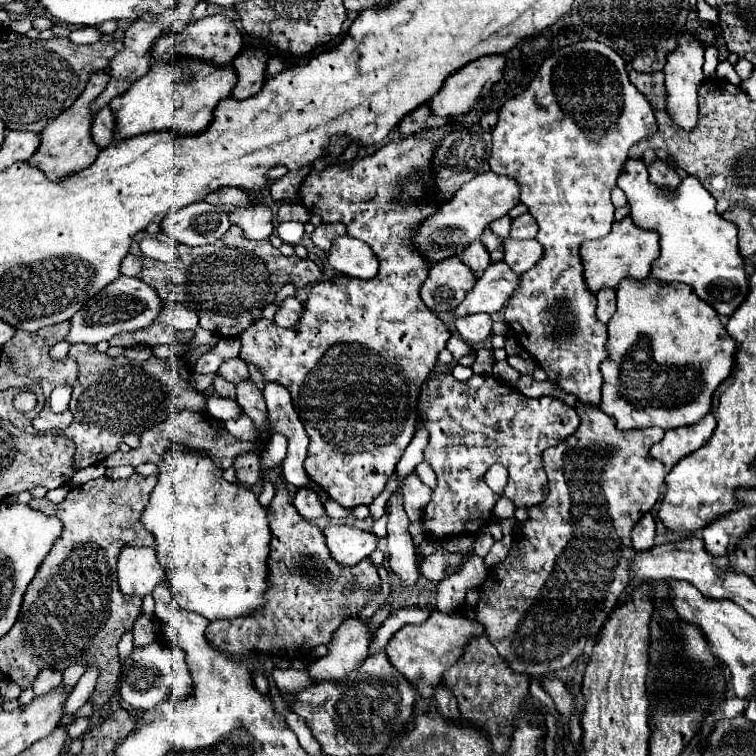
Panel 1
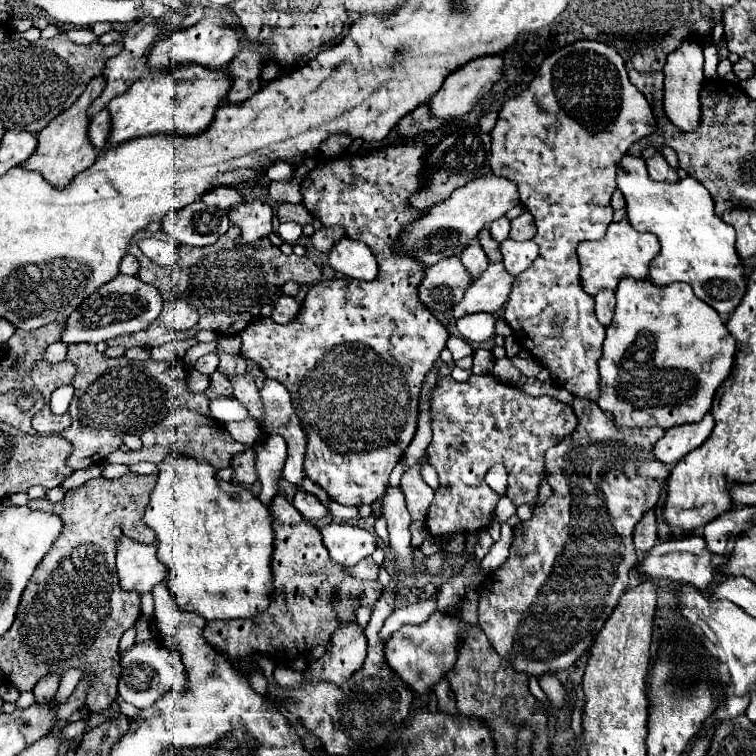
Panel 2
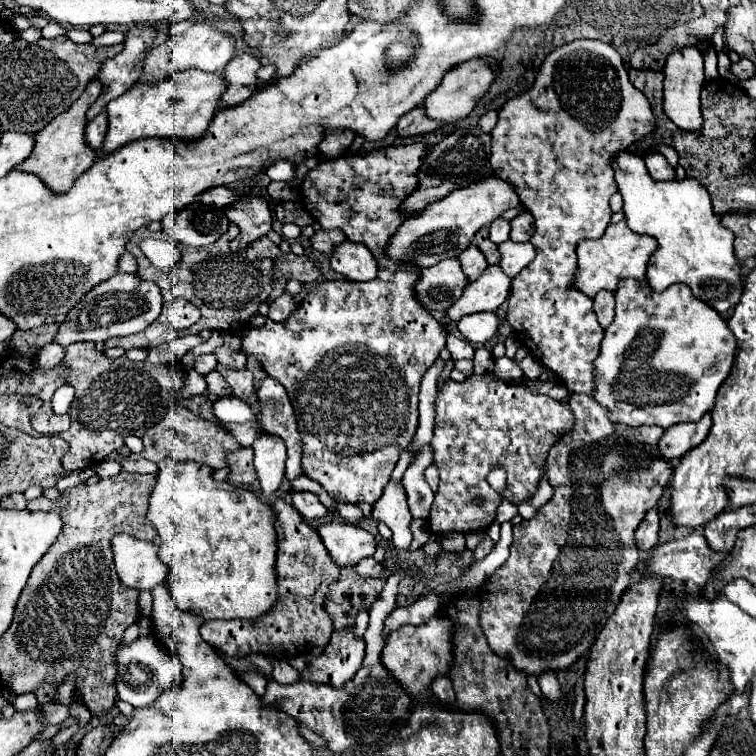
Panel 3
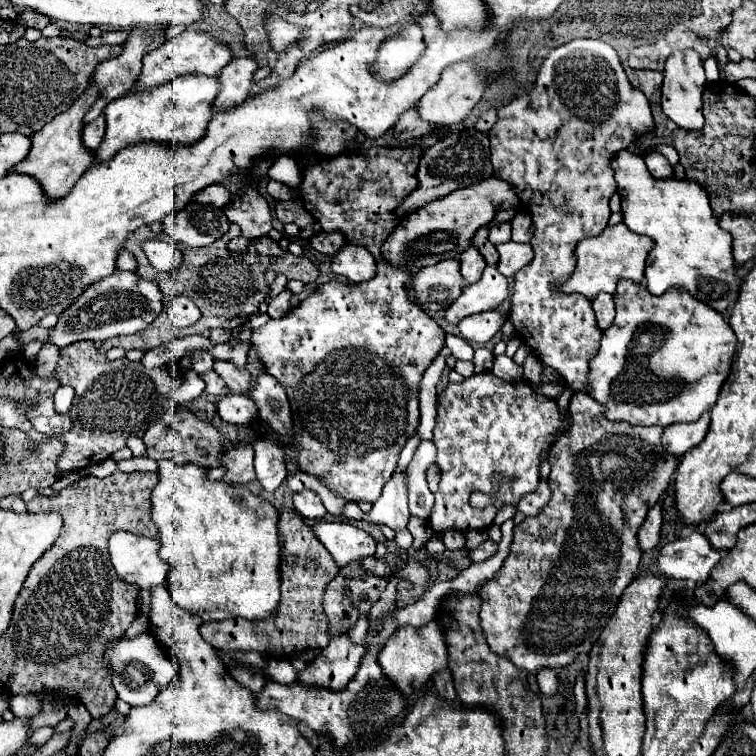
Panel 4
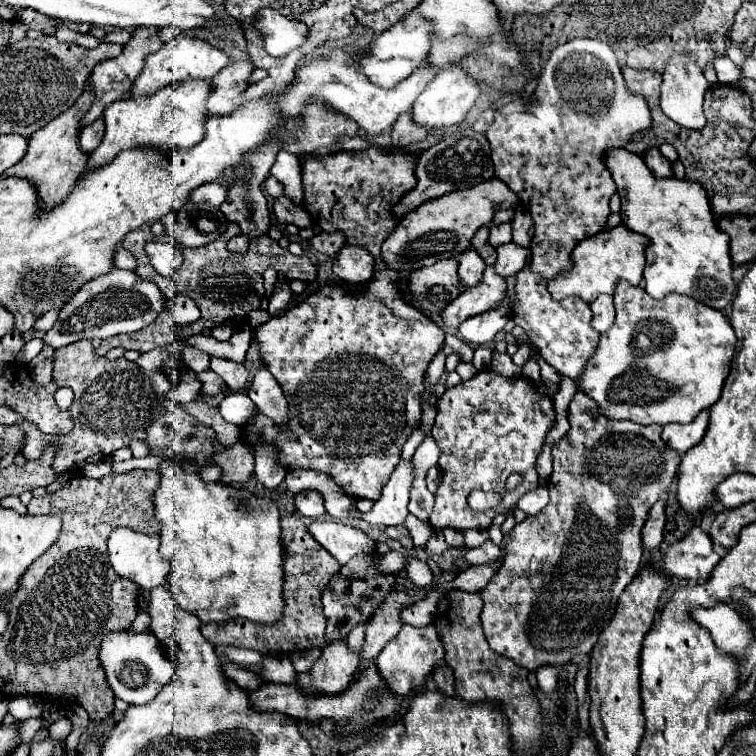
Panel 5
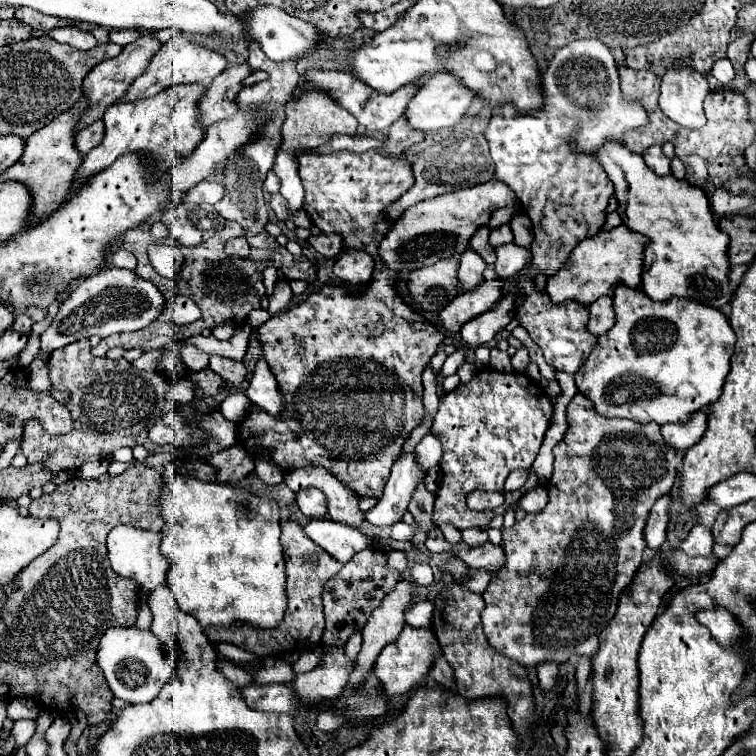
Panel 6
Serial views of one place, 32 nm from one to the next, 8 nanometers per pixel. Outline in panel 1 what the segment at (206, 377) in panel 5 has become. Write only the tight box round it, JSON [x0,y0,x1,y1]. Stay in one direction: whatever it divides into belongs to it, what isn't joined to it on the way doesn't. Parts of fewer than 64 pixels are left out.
[212,376,236,398]

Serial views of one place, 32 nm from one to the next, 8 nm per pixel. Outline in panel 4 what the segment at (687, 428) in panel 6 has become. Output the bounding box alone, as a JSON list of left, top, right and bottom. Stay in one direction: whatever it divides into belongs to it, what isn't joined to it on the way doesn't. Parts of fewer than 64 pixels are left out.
[662,412,710,456]

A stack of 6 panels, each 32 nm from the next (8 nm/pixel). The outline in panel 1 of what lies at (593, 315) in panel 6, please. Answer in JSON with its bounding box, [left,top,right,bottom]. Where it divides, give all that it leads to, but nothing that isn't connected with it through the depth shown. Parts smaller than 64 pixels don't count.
[596,288,616,322]

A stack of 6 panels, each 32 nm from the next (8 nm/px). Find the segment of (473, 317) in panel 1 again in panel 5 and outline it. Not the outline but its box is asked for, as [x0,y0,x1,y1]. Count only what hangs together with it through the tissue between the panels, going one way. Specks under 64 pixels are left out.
[458,304,512,348]

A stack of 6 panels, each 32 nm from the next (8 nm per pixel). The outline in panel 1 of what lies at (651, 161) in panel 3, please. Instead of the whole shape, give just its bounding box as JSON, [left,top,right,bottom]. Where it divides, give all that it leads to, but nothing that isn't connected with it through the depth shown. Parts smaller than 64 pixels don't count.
[648,158,680,188]

